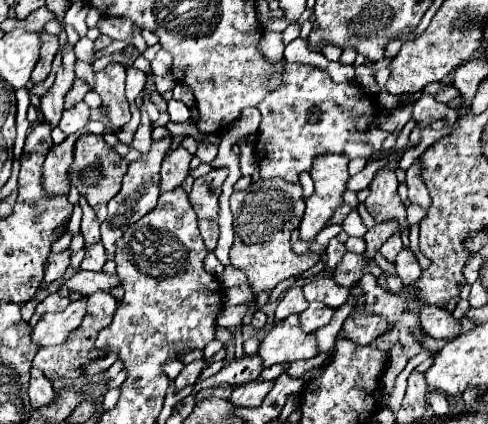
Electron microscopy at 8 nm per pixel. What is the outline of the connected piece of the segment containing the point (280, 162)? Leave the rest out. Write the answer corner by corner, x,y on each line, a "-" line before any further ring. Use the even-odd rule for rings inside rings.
286,64
284,82
284,88
268,94
258,106
262,122
256,138
256,156
262,180
282,178
296,184
302,172
310,172
316,156
346,154
354,160
368,158
382,148
390,132
378,126
374,94
366,94
358,84
334,84
324,70
308,64
-
360,118
370,120
370,128
364,132
356,128

